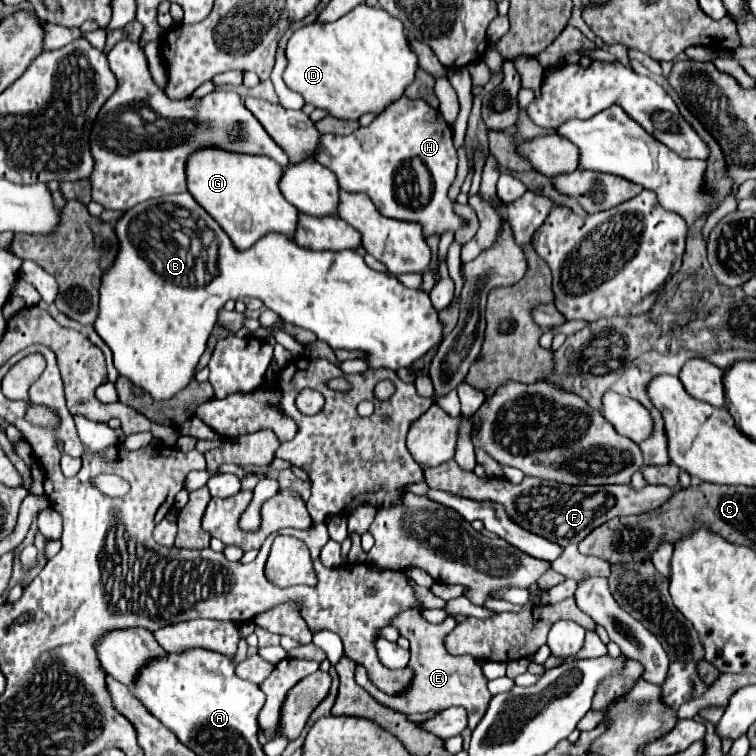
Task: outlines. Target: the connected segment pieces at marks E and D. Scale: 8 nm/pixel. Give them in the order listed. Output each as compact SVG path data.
M403 611L403 615L399 615L399 619L395 619L395 623L391 623L391 625L397 627L399 633L403 637L407 637L413 645L409 667L415 671L415 679L411 683L411 691L407 691L407 695L397 695L397 697L395 695L389 697L383 691L377 691L377 687L367 679L365 667L359 667L359 685L365 691L375 693L375 699L379 703L383 703L385 707L391 707L391 709L407 713L407 715L439 713L443 709L459 705L459 707L467 709L469 729L475 729L475 723L479 723L479 719L483 717L483 711L487 711L487 703L491 701L491 693L487 691L487 677L483 675L483 671L475 663L475 659L453 657L453 655L449 655L449 651L443 645L445 635L457 625L455 619L447 617L445 623L433 625L433 623L425 621L417 611Z
M357 5L347 15L331 23L309 23L297 29L287 41L287 59L289 65L283 73L283 79L289 89L297 91L305 103L327 109L337 119L359 119L367 111L381 113L389 103L399 99L405 87L415 79L417 55L409 49L403 23L391 17L381 7Z

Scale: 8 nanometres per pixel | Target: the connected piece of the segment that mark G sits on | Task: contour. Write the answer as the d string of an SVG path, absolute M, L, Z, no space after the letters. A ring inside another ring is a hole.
M203 147L187 157L187 189L195 201L221 225L239 249L257 243L259 237L275 231L291 235L299 211L283 199L279 179L283 167L265 155L243 155L219 147Z

